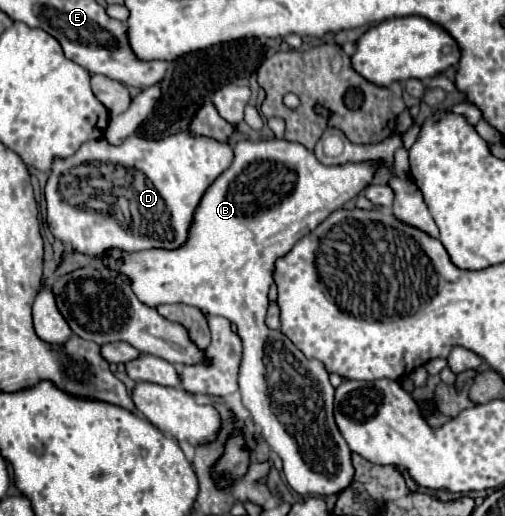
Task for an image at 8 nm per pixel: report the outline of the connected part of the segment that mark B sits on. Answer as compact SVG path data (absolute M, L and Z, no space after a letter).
M276 138L258 142L242 140L234 146L234 160L230 168L224 170L224 174L220 174L220 178L216 178L216 182L212 182L212 186L208 186L204 192L204 198L200 200L188 230L188 242L184 242L180 250L156 248L140 250L136 254L120 254L120 250L108 250L108 254L98 256L98 260L104 262L112 276L128 276L134 294L146 306L158 308L160 304L188 304L200 308L210 316L224 316L236 324L244 344L238 378L242 404L260 426L262 436L268 440L270 448L282 458L288 486L302 496L338 494L350 484L354 468L350 462L350 448L334 424L334 386L328 380L324 364L318 360L308 360L280 330L268 330L264 324L268 290L274 282L274 260L284 256L302 236L312 232L334 210L356 198L372 182L380 166L384 166L382 160L326 166L314 156L314 152L296 142Z

